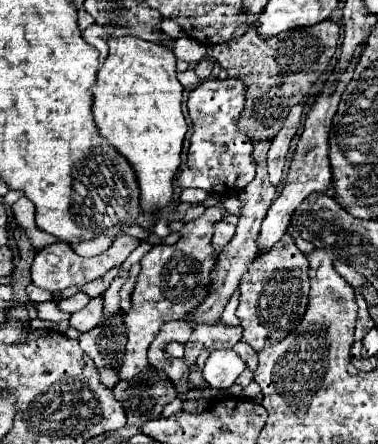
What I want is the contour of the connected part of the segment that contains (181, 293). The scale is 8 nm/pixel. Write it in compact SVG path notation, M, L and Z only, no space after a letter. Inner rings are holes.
M223 197L217 205L207 207L203 215L189 221L183 229L183 237L175 245L155 245L141 259L141 273L137 277L135 289L131 293L131 309L123 315L127 325L127 345L123 349L123 361L119 367L119 377L123 381L149 379L155 371L149 369L147 351L151 341L157 337L163 323L171 319L187 319L209 295L211 271L215 269L215 249L213 249L213 225L223 221L225 215L241 217L243 203L239 197Z

